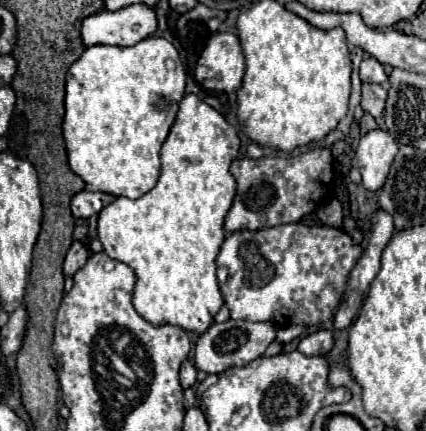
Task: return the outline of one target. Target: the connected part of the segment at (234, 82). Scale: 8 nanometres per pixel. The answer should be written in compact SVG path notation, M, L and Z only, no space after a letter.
M230 32L212 34L196 64L196 80L218 92L238 92L246 72L240 42Z

